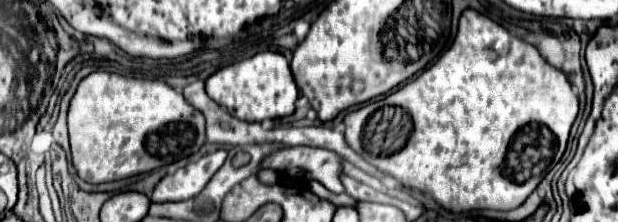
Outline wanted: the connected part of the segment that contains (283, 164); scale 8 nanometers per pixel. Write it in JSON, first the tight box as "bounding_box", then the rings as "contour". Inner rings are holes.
{"bounding_box":[265,147,343,193],"contour":[[[283,147],[277,155],[269,155],[265,159],[265,167],[275,171],[301,171],[305,179],[315,179],[323,183],[333,193],[343,193],[341,173],[343,173],[343,159],[329,149],[321,147]]]}

